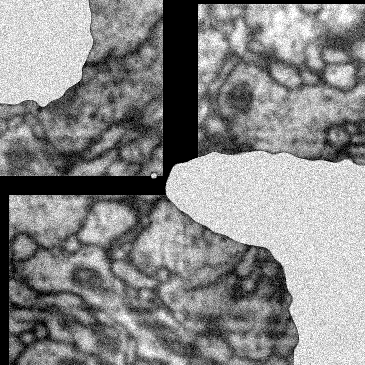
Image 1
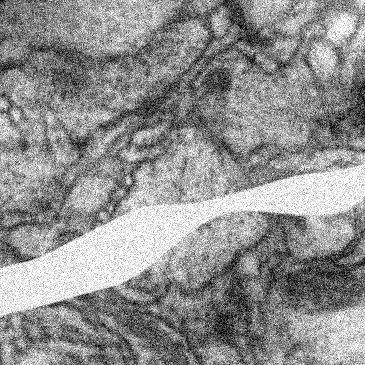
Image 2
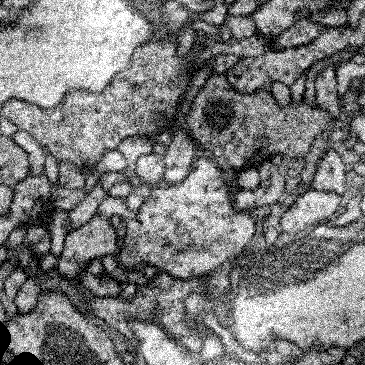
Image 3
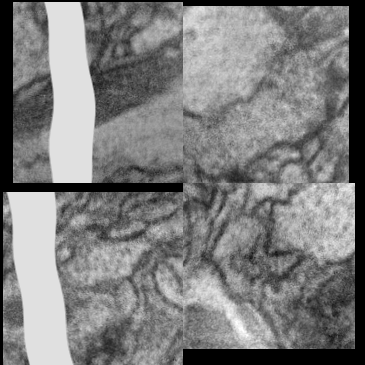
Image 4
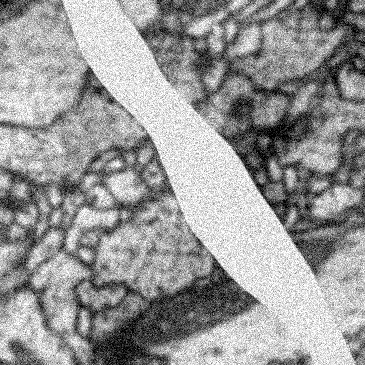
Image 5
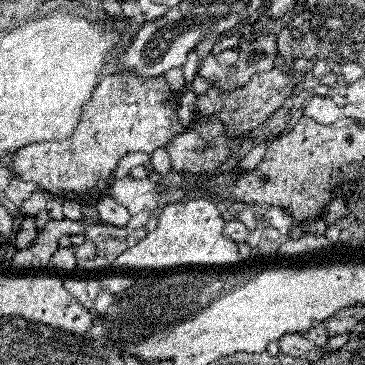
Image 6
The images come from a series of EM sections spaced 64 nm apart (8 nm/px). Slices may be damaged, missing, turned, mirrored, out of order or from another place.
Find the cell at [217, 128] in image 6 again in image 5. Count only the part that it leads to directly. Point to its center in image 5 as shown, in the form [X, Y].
[240, 107]

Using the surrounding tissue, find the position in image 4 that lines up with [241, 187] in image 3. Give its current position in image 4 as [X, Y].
[89, 6]

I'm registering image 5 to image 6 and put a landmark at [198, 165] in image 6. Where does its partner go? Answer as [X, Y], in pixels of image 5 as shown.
[229, 127]

